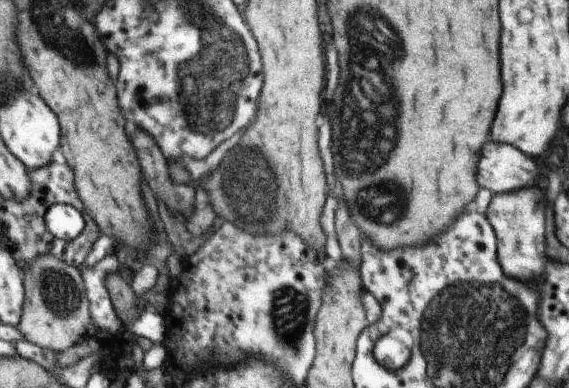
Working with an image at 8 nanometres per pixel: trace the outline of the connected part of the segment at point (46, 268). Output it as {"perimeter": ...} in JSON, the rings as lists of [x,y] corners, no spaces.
{"perimeter":[[[41,255],[35,261],[22,269],[26,276],[26,294],[29,300],[25,303],[24,317],[17,327],[27,341],[34,342],[35,345],[42,346],[49,353],[67,350],[72,346],[81,344],[91,337],[91,334],[97,334],[99,328],[92,320],[92,310],[90,309],[90,300],[86,291],[84,275],[78,267],[74,267],[53,255]]]}

